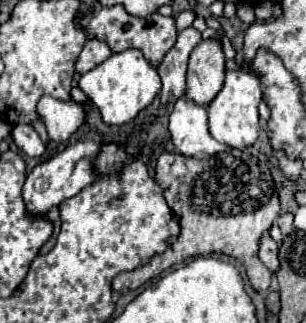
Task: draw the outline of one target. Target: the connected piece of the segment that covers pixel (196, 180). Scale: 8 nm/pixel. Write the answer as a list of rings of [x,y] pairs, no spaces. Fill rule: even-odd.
[[[227,149],[225,153],[207,159],[183,157],[181,153],[161,153],[155,165],[155,183],[161,185],[167,205],[179,219],[181,233],[163,255],[155,255],[147,265],[135,271],[119,273],[113,279],[115,291],[125,293],[129,289],[137,289],[171,265],[209,253],[225,253],[239,259],[247,269],[253,289],[269,289],[271,273],[257,253],[261,237],[273,227],[281,205],[271,173],[265,163],[259,163],[259,157],[239,149]]]

